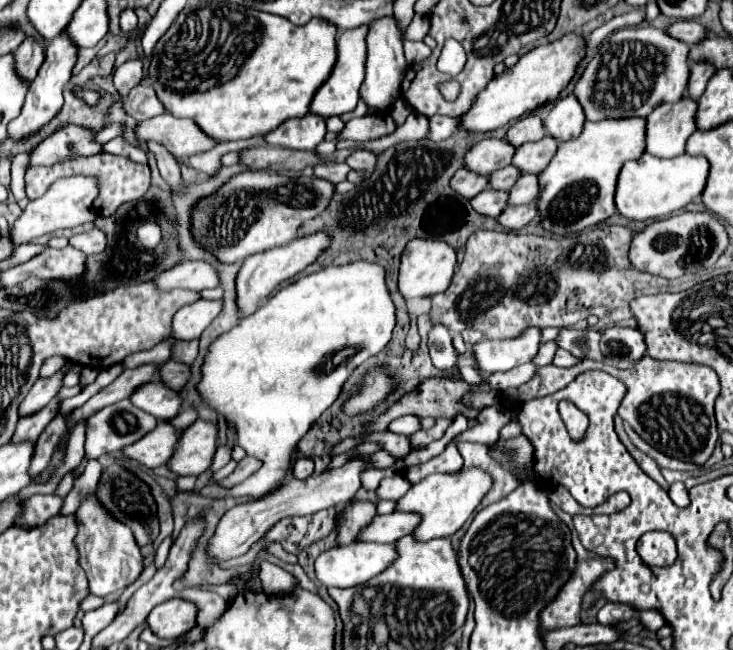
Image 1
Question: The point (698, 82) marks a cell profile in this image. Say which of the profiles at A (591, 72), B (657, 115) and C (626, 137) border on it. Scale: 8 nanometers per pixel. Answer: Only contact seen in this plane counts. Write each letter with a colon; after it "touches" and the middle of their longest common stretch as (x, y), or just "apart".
A: touches (687, 79)
B: touches (690, 99)
C: apart

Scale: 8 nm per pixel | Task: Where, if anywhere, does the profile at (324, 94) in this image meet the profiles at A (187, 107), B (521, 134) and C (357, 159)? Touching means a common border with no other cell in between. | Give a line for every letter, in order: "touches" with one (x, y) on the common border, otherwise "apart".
A: touches (319, 86)
B: apart
C: apart

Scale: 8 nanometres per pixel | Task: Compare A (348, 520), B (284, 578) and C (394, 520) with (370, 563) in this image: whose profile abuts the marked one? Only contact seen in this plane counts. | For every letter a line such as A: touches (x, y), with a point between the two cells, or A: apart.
A: touches (346, 544)
B: apart
C: touches (375, 542)

